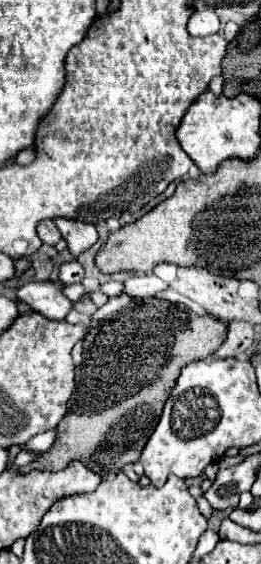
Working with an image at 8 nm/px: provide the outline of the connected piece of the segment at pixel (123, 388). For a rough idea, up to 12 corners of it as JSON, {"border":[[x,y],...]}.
{"border":[[159,299],[95,325],[29,471],[139,461],[227,327]]}

